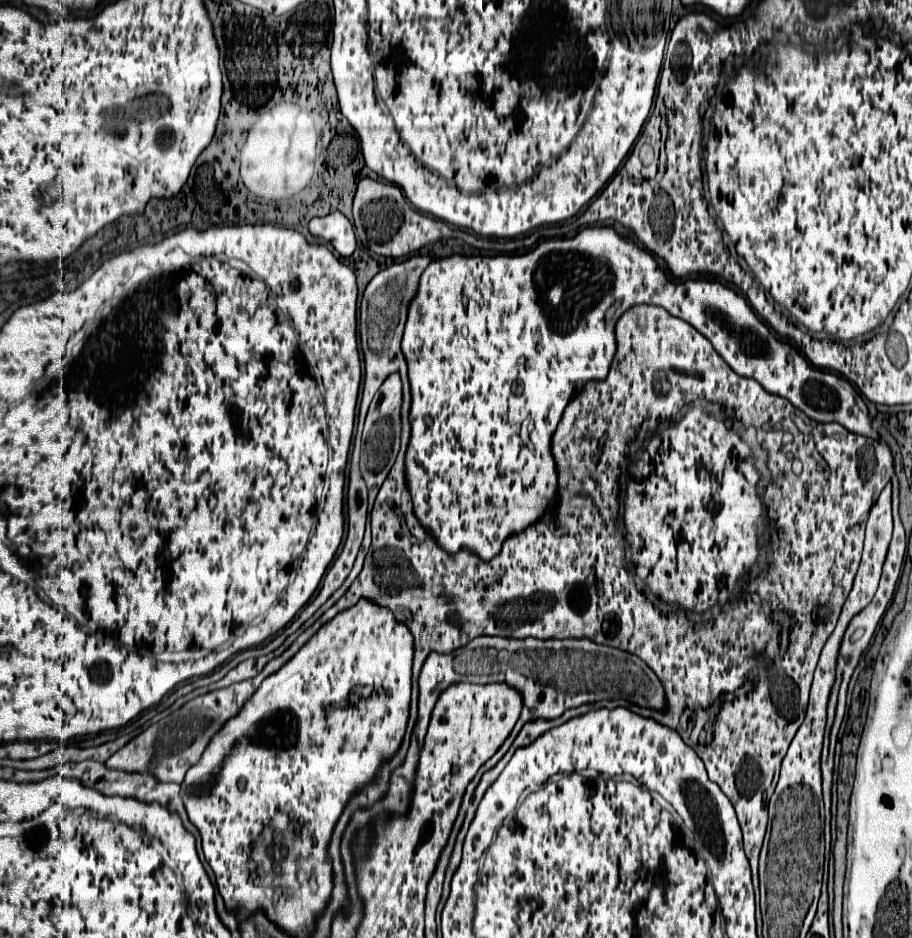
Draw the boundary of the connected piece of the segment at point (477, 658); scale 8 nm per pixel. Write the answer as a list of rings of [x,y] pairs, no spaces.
[[[475,637],[473,641],[469,641],[465,647],[455,649],[453,653],[429,653],[429,657],[425,659],[421,673],[419,673],[419,717],[415,723],[415,729],[411,733],[411,743],[405,755],[403,765],[393,773],[393,787],[395,793],[403,791],[405,797],[395,797],[393,793],[393,813],[403,813],[407,807],[407,799],[411,797],[413,791],[413,777],[415,777],[415,767],[417,767],[417,759],[419,759],[419,747],[421,741],[427,733],[427,725],[429,725],[429,717],[431,711],[435,707],[435,701],[439,697],[439,693],[443,689],[447,689],[451,683],[459,683],[459,681],[469,681],[469,683],[493,683],[493,681],[507,681],[511,687],[515,687],[521,695],[523,695],[523,711],[521,717],[515,725],[513,735],[519,733],[519,729],[535,719],[555,719],[559,715],[563,715],[567,709],[571,707],[579,707],[583,703],[595,703],[601,699],[627,699],[631,697],[631,703],[647,707],[647,709],[667,709],[665,705],[665,689],[659,681],[659,677],[645,665],[645,661],[641,661],[637,655],[615,649],[615,647],[607,647],[607,645],[599,645],[591,639],[505,639],[505,637]]]

